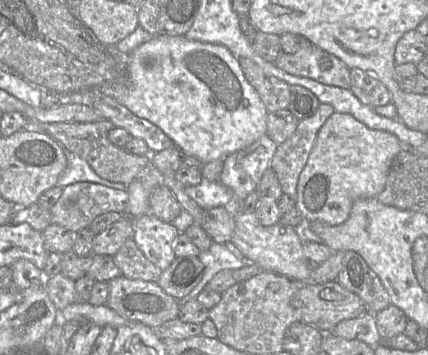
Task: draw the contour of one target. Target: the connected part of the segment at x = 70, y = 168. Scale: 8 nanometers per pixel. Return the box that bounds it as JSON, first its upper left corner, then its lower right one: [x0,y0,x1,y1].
[57,150,127,190]

